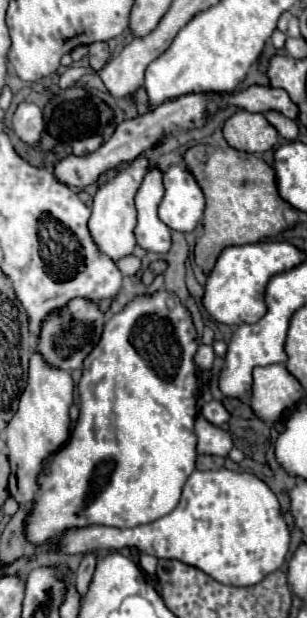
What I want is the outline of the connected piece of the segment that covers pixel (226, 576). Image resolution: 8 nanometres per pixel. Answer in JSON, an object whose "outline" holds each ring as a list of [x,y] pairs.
{"outline":[[[218,469],[194,471],[184,483],[176,509],[148,525],[130,529],[104,525],[70,529],[62,535],[58,545],[44,545],[42,549],[88,553],[96,549],[118,551],[126,545],[138,547],[142,553],[154,555],[158,559],[178,559],[186,565],[198,567],[224,585],[246,587],[260,583],[268,573],[282,567],[290,547],[290,537],[288,525],[280,513],[280,503],[264,481],[252,473]]]}

